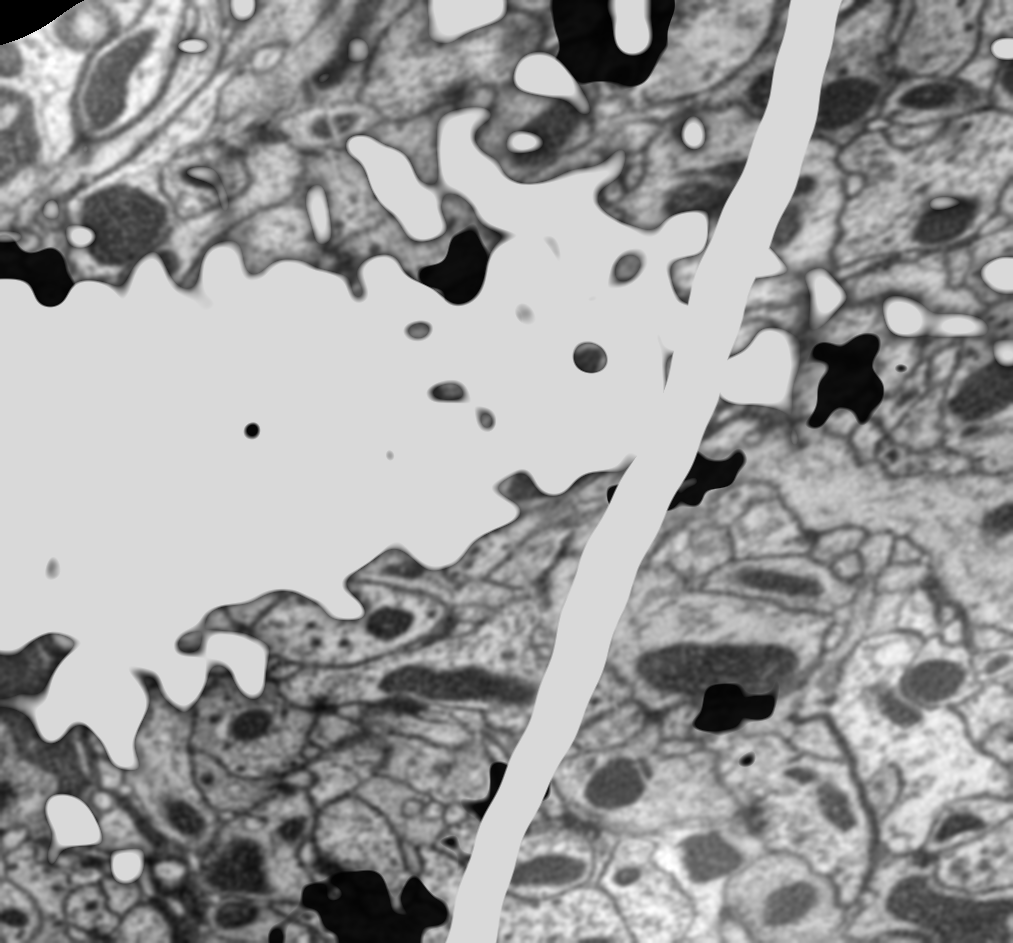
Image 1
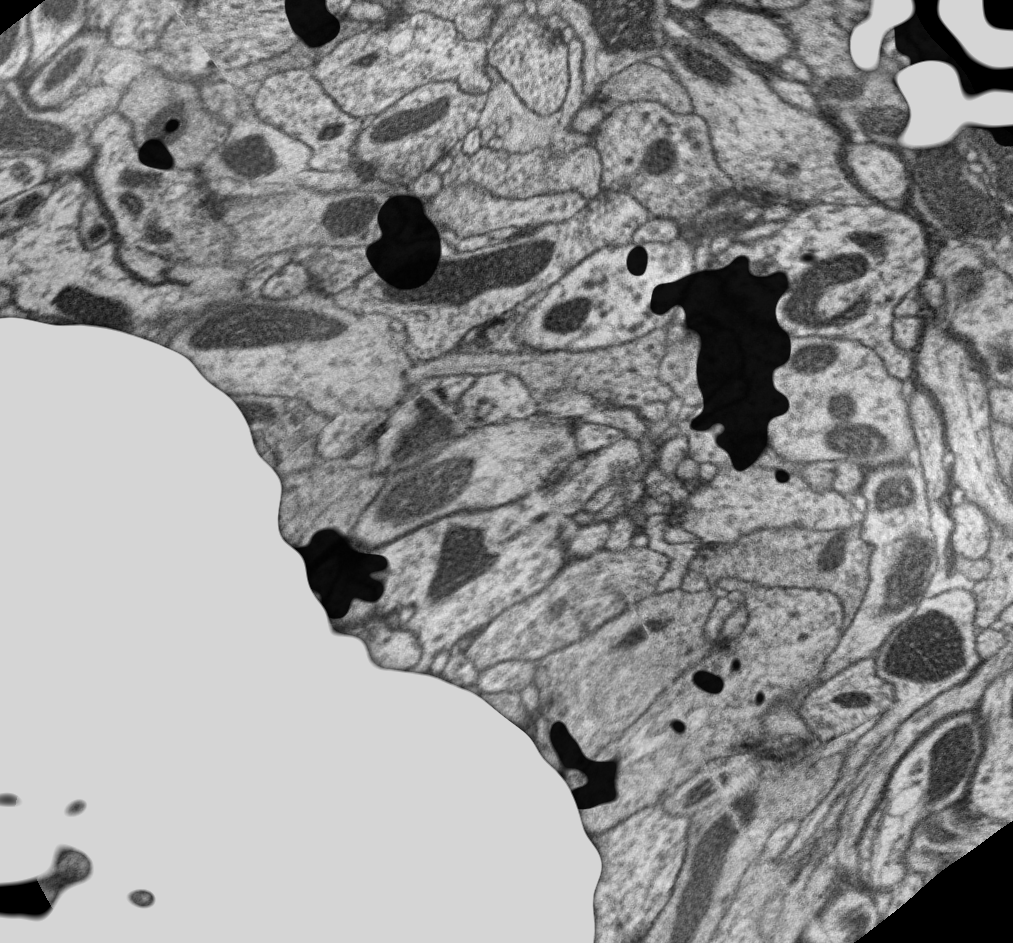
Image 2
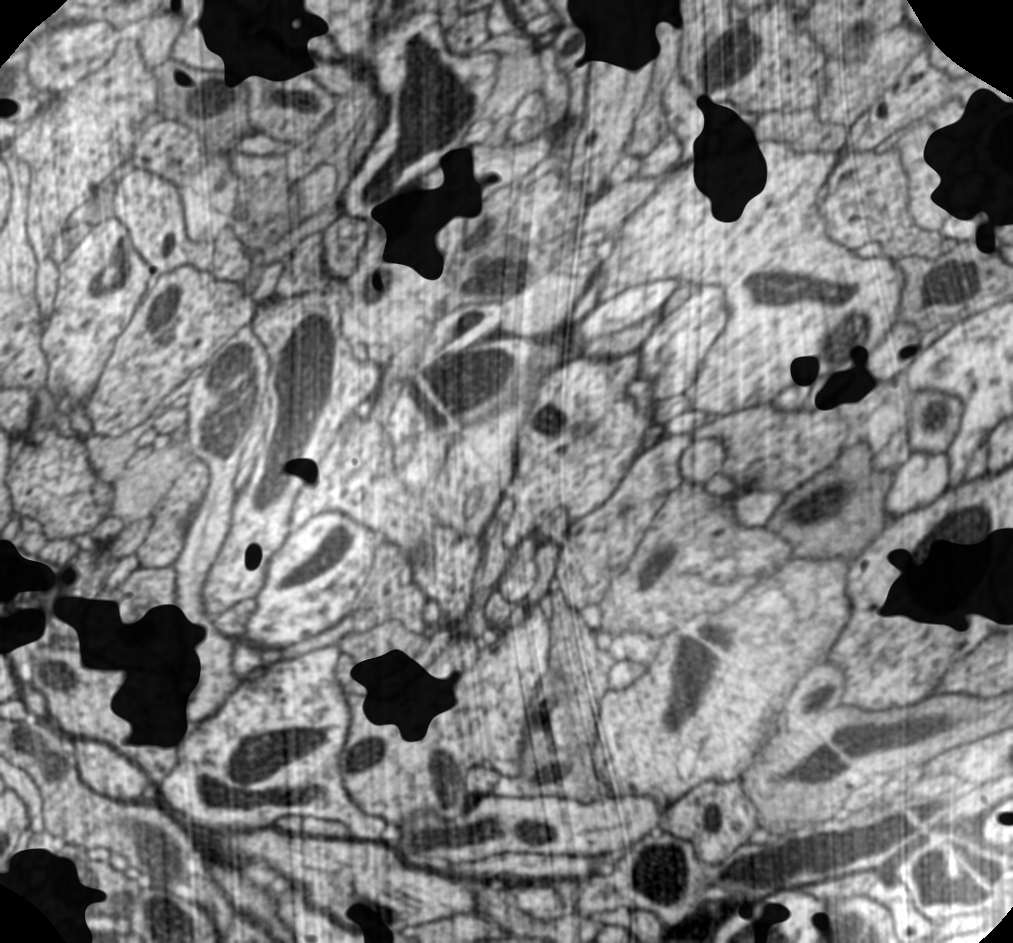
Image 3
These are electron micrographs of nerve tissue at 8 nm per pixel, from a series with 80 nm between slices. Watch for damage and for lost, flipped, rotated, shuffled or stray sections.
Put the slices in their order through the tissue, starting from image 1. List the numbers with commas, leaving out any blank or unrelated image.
1, 2, 3

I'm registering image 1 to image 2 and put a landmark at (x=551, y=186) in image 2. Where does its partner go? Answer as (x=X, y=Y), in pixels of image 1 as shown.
(x=367, y=737)

